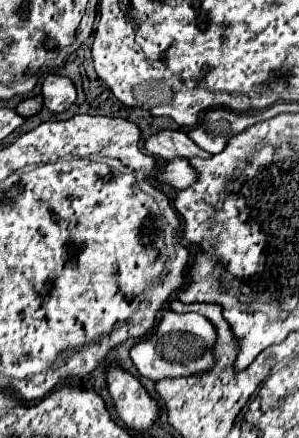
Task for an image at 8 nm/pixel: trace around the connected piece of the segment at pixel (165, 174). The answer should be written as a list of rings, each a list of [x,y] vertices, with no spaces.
[[[175,158],[171,160],[163,170],[159,170],[157,180],[159,182],[167,182],[179,190],[185,190],[189,186],[193,186],[197,182],[199,174],[197,170],[185,160],[185,158]]]

